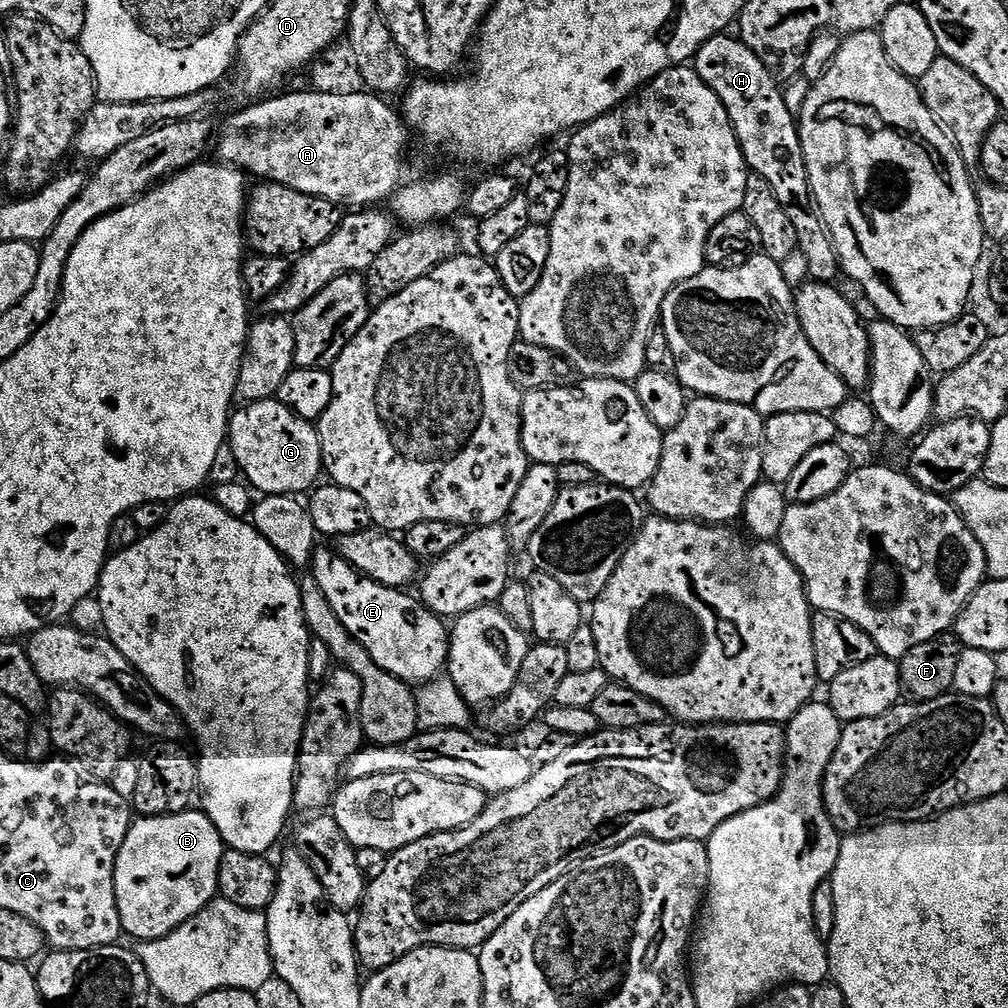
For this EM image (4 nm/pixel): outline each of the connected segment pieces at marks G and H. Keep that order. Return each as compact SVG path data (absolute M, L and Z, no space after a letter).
M273 398L271 400L258 400L255 402L248 402L243 405L244 409L241 412L233 411L231 413L230 419L228 421L228 434L226 437L227 447L230 449L232 447L232 456L236 459L236 464L238 467L244 471L243 479L247 481L249 485L255 491L260 491L260 494L264 496L290 496L295 497L300 492L307 493L309 490L315 489L317 487L318 481L321 479L319 476L322 476L322 465L320 462L320 436L316 433L315 423L311 420L303 420L298 418L293 412L290 411L286 406L282 406L279 400Z
M721 34L710 38L700 47L694 57L696 72L702 78L702 82L706 82L706 86L710 86L710 90L714 90L714 94L718 94L722 106L726 106L726 114L734 126L734 134L740 143L745 162L755 175L761 176L776 201L782 206L786 218L792 223L794 240L805 263L816 260L816 272L820 272L820 268L824 268L824 272L828 272L828 260L833 260L837 256L836 248L832 245L832 238L829 236L823 220L814 211L814 201L808 186L804 155L800 149L800 130L797 117L794 115L793 109L792 112L788 109L788 104L784 101L779 86L776 85L777 77L768 71L768 67L760 61L758 54L754 54L754 50L747 48L743 40L735 35L732 35L733 37L728 35L732 34Z

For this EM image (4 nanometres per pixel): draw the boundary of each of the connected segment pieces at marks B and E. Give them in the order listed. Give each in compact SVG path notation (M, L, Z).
M185 810L166 816L146 816L143 818L133 819L132 824L128 827L124 841L116 854L115 861L112 866L112 894L116 899L116 906L118 908L118 918L120 919L120 927L123 935L133 936L133 941L145 942L147 940L157 940L166 934L173 932L179 924L186 922L194 914L200 912L211 902L217 895L217 875L219 870L220 860L225 854L226 845L221 840L216 827L210 822L208 816L204 815L203 811Z
M320 546L315 549L310 561L311 570L311 579L316 580L319 590L324 595L324 603L328 604L337 616L338 622L365 648L366 654L374 658L378 667L389 672L391 676L397 676L409 686L423 686L435 681L439 677L436 675L445 671L448 663L449 629L445 621L425 608L415 595L407 596L407 591L387 588L374 582L369 576L362 575L357 568L351 568L331 547Z

